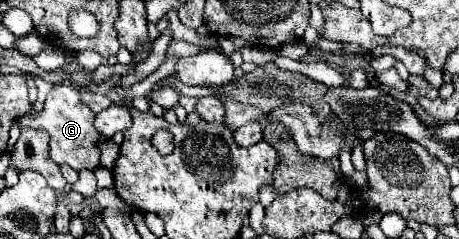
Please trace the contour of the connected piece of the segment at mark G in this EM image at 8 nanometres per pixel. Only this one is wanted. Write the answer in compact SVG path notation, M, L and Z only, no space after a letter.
M61 84L51 90L41 112L37 112L35 116L21 116L17 120L23 124L23 128L43 128L51 134L49 154L57 164L69 164L73 170L95 170L99 166L99 150L95 148L99 132L93 126L93 118L95 112L81 102L79 92L73 86Z

